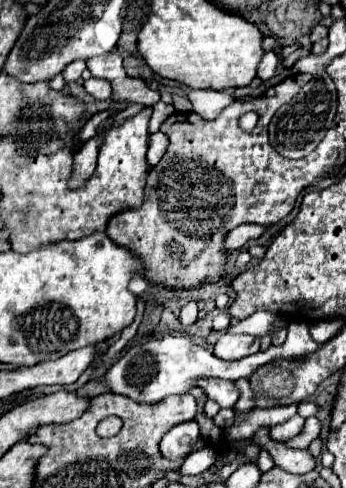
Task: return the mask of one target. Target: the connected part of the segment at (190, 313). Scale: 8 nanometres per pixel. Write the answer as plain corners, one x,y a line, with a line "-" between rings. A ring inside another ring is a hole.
189,302
181,314
179,314
179,320
183,326
191,326
195,320
197,320
197,314
199,314
199,308
197,308
197,302

